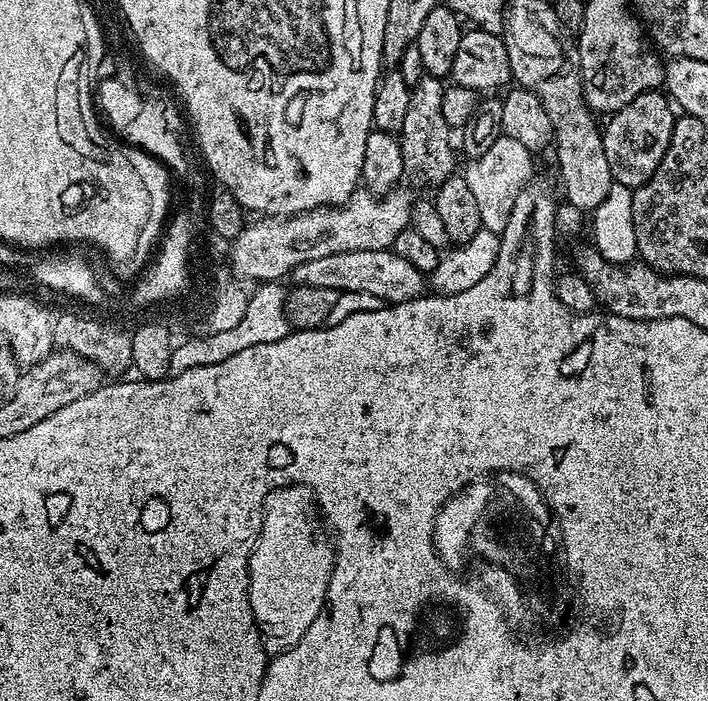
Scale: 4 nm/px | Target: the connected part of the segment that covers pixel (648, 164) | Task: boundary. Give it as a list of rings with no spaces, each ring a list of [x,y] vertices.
[[[653,90],[638,94],[638,98],[634,98],[634,102],[622,106],[607,117],[608,125],[605,123],[602,128],[604,149],[615,183],[635,190],[641,188],[649,180],[654,174],[654,170],[658,170],[658,166],[662,162],[662,154],[666,154],[666,146],[670,146],[670,134],[674,134],[677,113],[672,112],[672,107],[674,108],[673,101],[663,91]]]

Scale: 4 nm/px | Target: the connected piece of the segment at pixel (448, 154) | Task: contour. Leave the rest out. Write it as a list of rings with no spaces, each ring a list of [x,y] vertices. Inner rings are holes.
[[[427,74],[417,84],[413,84],[410,110],[406,110],[406,118],[398,133],[405,169],[409,173],[417,172],[426,183],[432,184],[431,186],[439,186],[457,171],[456,152],[452,149],[454,132],[442,114],[445,87],[445,81],[441,77]]]

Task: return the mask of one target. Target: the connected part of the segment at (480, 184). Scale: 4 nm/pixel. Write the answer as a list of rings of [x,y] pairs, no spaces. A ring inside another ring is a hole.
[[[502,134],[498,142],[494,142],[494,146],[486,150],[486,154],[482,154],[482,158],[471,161],[467,165],[469,168],[463,169],[462,175],[466,178],[466,186],[470,186],[470,191],[474,193],[478,205],[481,229],[497,234],[503,232],[510,218],[510,210],[514,206],[514,198],[518,198],[520,191],[533,179],[532,160],[534,160],[534,154],[526,150],[526,146],[521,146],[518,142],[514,142],[514,138]]]

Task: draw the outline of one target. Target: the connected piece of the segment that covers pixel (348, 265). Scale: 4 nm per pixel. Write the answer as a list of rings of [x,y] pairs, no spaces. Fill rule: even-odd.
[[[391,249],[346,251],[327,255],[326,258],[311,259],[293,270],[290,280],[293,285],[326,287],[340,293],[368,292],[392,306],[413,300],[426,290],[425,273],[410,265],[410,262],[403,261]]]

